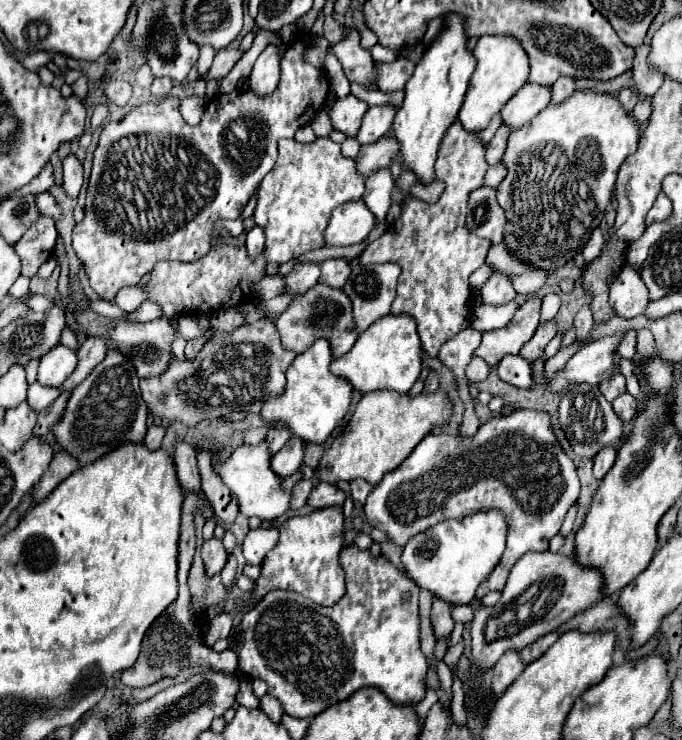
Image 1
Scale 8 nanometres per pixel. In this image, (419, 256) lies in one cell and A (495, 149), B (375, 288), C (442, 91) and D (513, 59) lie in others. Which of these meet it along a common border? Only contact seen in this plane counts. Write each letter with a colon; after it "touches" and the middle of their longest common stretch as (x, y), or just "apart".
A: touches (484, 156)
B: touches (397, 278)
C: touches (439, 148)
D: touches (465, 129)

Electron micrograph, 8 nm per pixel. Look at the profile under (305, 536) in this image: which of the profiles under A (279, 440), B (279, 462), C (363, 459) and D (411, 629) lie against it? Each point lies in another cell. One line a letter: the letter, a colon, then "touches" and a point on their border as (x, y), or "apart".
A: apart
B: apart
C: apart
D: touches (311, 598)

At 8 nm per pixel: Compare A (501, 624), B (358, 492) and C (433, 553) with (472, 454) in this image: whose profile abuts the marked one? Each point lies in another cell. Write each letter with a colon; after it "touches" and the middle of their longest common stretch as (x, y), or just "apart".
A: touches (517, 560)
B: touches (367, 496)
C: touches (465, 516)

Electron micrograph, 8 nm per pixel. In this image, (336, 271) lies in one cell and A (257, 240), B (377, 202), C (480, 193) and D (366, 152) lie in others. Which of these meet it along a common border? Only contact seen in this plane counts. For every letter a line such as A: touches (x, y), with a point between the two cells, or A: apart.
A: apart
B: apart
C: apart
D: apart

